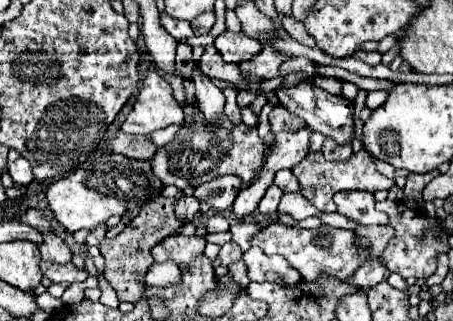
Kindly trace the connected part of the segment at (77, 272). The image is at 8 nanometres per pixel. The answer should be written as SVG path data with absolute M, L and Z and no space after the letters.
M40 263L44 275L52 281L52 283L76 283L76 281L84 281L88 277L88 273L84 269L76 269L72 263L60 265L60 263Z

